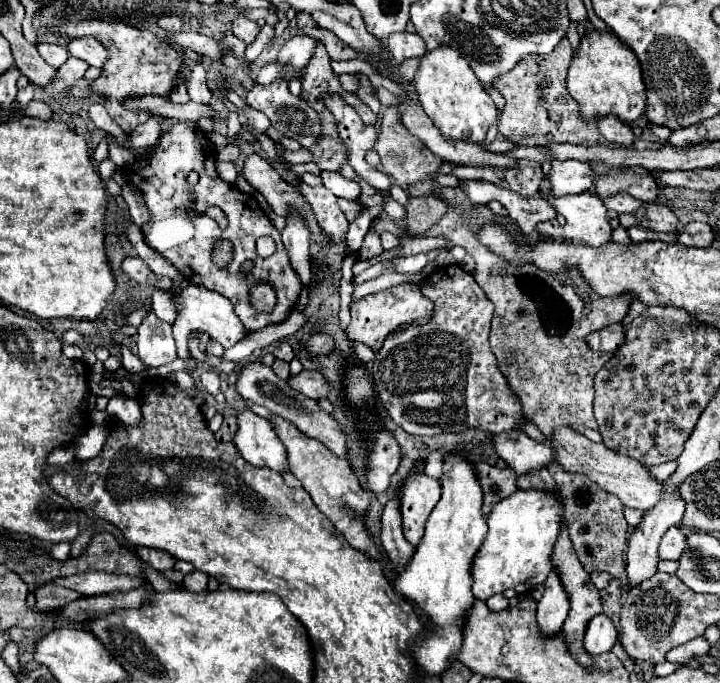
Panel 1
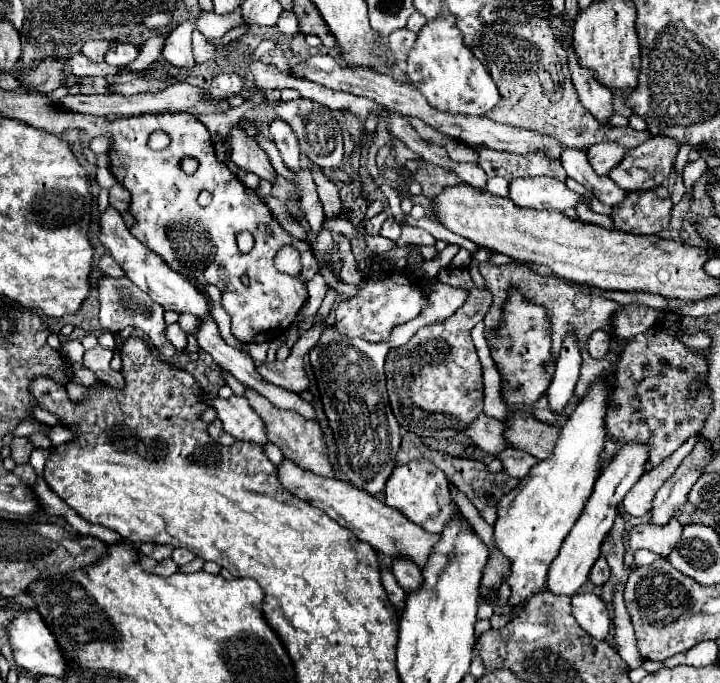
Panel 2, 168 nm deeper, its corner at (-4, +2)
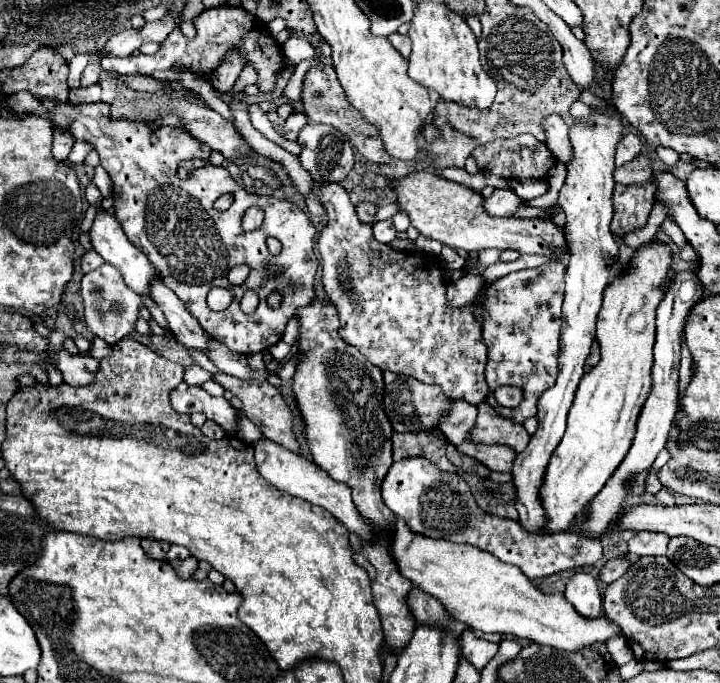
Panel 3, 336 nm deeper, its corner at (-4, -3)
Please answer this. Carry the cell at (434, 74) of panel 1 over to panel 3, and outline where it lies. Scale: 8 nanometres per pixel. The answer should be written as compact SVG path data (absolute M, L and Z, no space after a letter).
M417 3L409 27L413 51L409 57L409 77L437 91L443 99L467 107L487 109L495 99L495 83L479 63L477 39L465 19L453 13L445 3Z

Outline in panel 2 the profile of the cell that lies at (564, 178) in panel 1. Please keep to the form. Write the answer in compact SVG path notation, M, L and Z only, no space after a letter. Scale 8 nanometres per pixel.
M601 142L601 144L593 144L589 150L587 150L587 156L589 156L589 164L591 168L603 176L607 174L613 166L617 166L621 162L625 154L625 148L621 144L615 144L615 142Z

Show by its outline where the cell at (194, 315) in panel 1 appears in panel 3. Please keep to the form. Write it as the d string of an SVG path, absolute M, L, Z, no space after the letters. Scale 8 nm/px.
M93 183L87 185L87 189L85 189L85 197L87 197L89 205L97 205L97 215L95 215L95 221L93 221L91 231L89 231L89 239L91 239L93 249L103 257L105 263L109 263L109 265L113 265L115 269L121 271L125 283L127 283L135 293L149 295L149 285L151 285L153 279L157 279L157 269L149 263L149 259L145 257L145 253L141 253L133 243L129 243L129 239L125 237L125 233L123 233L119 221L117 221L113 215L109 215L107 211L101 209L101 201L103 201L103 197L101 197L99 189L97 189Z

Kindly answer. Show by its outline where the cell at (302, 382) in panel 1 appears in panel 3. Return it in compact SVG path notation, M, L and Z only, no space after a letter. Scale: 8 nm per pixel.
M213 343L209 347L209 351L205 351L207 357L215 363L215 367L223 373L229 373L229 375L235 375L239 379L259 379L259 381L265 381L269 377L269 371L267 369L261 369L261 371L251 371L249 363L247 363L247 357L241 355L241 353L233 353L229 347L221 345L221 343Z

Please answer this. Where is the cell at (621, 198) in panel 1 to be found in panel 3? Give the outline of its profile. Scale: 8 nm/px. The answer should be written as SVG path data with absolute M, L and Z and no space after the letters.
M555 113L545 117L545 121L541 121L541 129L545 133L545 145L553 151L553 155L561 161L561 163L569 163L571 161L571 145L569 145L569 125L557 117Z

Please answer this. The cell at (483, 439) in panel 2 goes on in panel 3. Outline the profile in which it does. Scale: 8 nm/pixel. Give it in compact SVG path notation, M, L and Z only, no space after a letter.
M451 401L449 413L441 419L441 433L449 439L449 443L459 445L465 439L469 439L469 429L475 425L477 419L477 407L469 405L467 401Z

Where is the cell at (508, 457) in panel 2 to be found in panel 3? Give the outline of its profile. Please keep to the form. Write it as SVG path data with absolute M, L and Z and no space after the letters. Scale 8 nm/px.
M463 441L461 445L457 445L457 451L477 459L487 469L501 471L501 473L511 471L513 457L515 457L515 451L505 447L505 445L479 445L479 443L473 443L473 441Z

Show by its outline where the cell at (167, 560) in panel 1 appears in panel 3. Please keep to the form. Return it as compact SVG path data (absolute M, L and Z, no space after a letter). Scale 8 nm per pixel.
M141 539L141 547L143 551L153 557L153 559L165 559L167 551L169 551L169 545L167 541L155 541L155 539Z

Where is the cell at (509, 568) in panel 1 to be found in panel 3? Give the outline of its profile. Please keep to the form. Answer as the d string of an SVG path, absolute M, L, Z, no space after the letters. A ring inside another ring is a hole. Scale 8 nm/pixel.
M653 239L653 241L637 247L631 255L631 261L627 263L627 269L619 277L615 277L609 283L609 287L605 287L603 307L597 317L597 343L601 347L601 361L597 363L597 367L593 371L585 373L579 383L573 407L569 411L567 431L565 431L561 443L557 445L557 449L553 451L553 457L549 461L545 481L541 487L541 503L549 517L547 531L569 529L573 519L579 513L583 513L583 509L589 505L589 501L603 489L607 479L617 471L617 467L621 465L621 461L625 459L625 455L631 447L637 417L641 413L641 405L645 403L645 397L649 395L649 389L651 389L651 367L653 367L653 345L655 345L655 309L665 295L663 283L669 277L671 261L673 261L671 247L663 241ZM633 313L645 315L647 325L641 331L631 331L627 327L627 321Z

